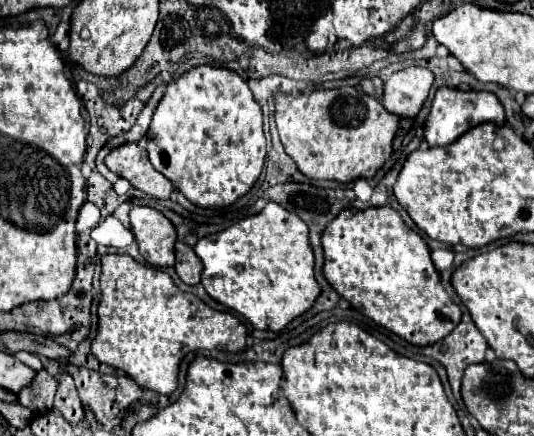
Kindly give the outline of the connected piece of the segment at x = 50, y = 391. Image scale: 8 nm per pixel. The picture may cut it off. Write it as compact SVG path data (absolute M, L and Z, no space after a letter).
M42 369L42 371L38 371L34 385L22 389L18 393L18 399L20 399L20 405L28 407L32 413L46 413L52 409L54 393L56 393L56 379L50 377Z

